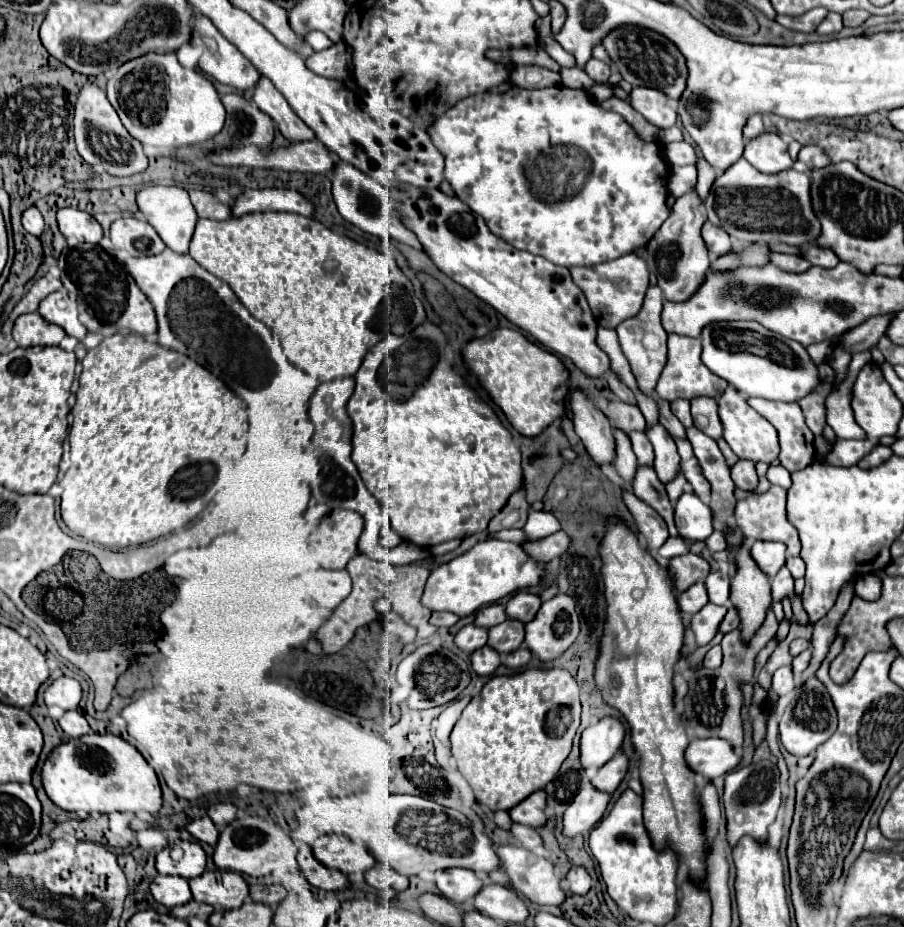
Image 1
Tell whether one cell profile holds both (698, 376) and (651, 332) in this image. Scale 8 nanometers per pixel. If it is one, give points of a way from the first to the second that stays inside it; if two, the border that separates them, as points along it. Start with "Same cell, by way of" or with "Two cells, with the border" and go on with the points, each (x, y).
Two cells, with the border (656, 397), (655, 387), (658, 378), (660, 377), (660, 374), (662, 373), (662, 370), (664, 369), (664, 366), (667, 362), (667, 333)

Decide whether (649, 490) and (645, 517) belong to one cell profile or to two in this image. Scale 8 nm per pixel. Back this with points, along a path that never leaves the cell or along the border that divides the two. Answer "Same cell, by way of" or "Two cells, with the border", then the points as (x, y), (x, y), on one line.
Two cells, with the border (633, 492), (637, 499), (645, 501), (646, 504), (649, 504), (649, 507), (654, 508), (662, 516), (667, 524), (669, 537)

